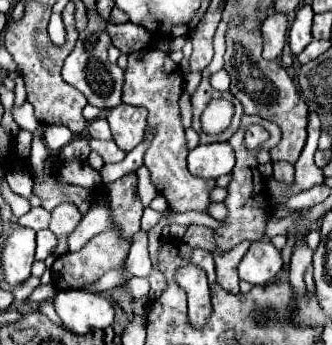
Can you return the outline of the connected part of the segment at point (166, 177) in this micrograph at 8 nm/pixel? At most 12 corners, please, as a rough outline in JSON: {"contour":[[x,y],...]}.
{"contour":[[169,53],[129,55],[123,103],[145,107],[151,181],[175,213],[205,211],[215,181],[187,171],[183,73]]}

